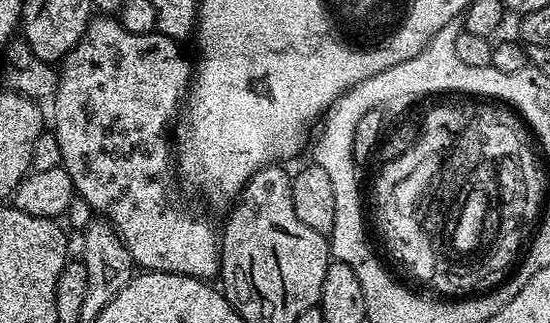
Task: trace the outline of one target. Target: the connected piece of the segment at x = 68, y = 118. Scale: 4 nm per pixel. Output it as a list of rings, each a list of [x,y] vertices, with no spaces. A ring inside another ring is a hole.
[[[93,17],[92,21],[88,23],[86,32],[82,32],[82,40],[78,40],[78,44],[74,44],[72,51],[59,63],[58,73],[60,79],[56,85],[56,92],[50,99],[50,105],[52,105],[52,114],[50,110],[50,126],[58,140],[58,148],[62,148],[63,168],[70,176],[77,195],[84,198],[86,204],[90,204],[90,208],[101,219],[106,220],[115,228],[116,235],[122,240],[126,252],[130,254],[133,263],[141,271],[157,270],[158,272],[185,274],[191,278],[212,280],[220,273],[220,244],[217,227],[215,230],[206,219],[199,218],[196,215],[194,207],[180,202],[175,188],[172,187],[172,174],[174,176],[174,146],[170,141],[170,127],[173,125],[177,115],[181,113],[182,103],[185,101],[188,88],[192,84],[192,75],[194,73],[193,63],[190,61],[190,58],[187,58],[180,51],[180,46],[181,43],[177,39],[159,32],[150,34],[126,32],[126,28],[122,28],[122,24],[115,17]]]

